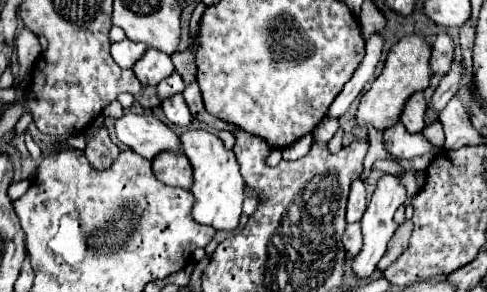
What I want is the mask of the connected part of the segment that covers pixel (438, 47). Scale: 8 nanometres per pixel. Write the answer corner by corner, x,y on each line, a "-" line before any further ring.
439,33
431,45
431,59
429,67
435,75
445,75
453,61
453,41
447,33

